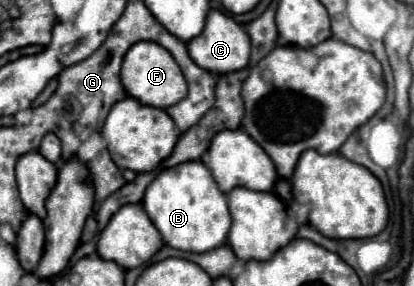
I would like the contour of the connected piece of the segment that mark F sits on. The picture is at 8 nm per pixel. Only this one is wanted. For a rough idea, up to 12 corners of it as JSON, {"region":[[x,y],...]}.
{"region":[[139,41],[121,65],[127,95],[167,109],[187,83],[167,49]]}

